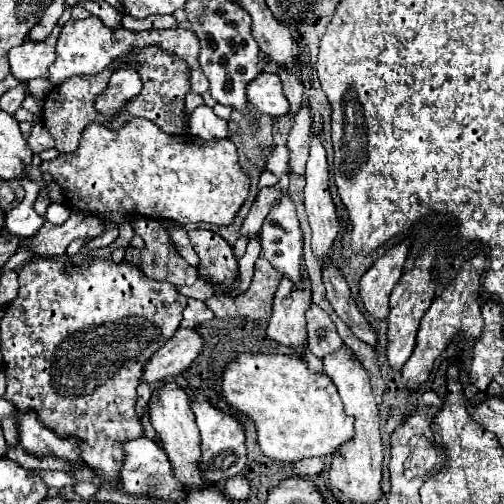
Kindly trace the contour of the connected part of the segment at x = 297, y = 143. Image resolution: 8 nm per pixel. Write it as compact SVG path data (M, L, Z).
M305 107L307 113L299 113L293 119L293 127L287 139L289 149L289 169L293 175L303 177L305 175L305 163L309 157L309 133L311 133L311 109Z

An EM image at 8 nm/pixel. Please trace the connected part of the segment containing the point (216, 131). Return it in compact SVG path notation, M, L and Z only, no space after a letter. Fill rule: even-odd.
M201 105L191 113L189 119L190 134L205 141L227 137L227 121L217 117L211 107Z

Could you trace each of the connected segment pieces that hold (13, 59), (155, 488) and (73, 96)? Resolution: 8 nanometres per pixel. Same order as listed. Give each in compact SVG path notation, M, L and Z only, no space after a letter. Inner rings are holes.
M25 41L19 47L9 51L11 73L19 81L31 81L35 77L47 77L49 65L55 61L55 49L47 47L45 43Z
M139 437L133 441L125 441L123 451L125 451L125 459L123 459L123 467L119 471L117 487L123 489L127 495L151 497L151 499L177 499L185 491L185 485L175 477L173 465L161 443L157 443L149 437Z
M103 71L101 75L95 75L95 77L73 77L73 79L67 79L61 87L55 87L45 103L43 103L43 125L49 129L49 133L53 135L55 139L55 147L59 153L69 153L69 151L75 151L77 149L77 143L79 143L79 137L81 137L81 131L85 129L87 123L91 121L99 121L99 123L107 123L109 119L103 117L97 109L95 109L95 99L97 95L101 95L109 83L109 73L111 71Z

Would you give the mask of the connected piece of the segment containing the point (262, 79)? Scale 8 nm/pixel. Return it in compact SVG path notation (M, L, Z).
M259 73L253 81L247 83L247 99L261 113L279 117L289 113L289 103L283 95L281 81L275 73Z

